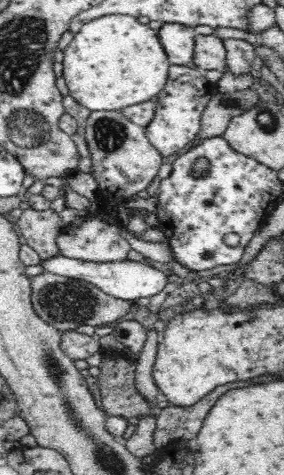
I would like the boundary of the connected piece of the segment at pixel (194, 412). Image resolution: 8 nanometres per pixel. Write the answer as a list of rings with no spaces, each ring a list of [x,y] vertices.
[[[220,385],[192,406],[172,405],[169,408],[157,410],[154,415],[156,428],[152,434],[156,449],[159,450],[172,441],[193,443],[206,419],[206,414],[218,402],[218,398],[226,394],[226,390],[232,390],[232,388]]]

